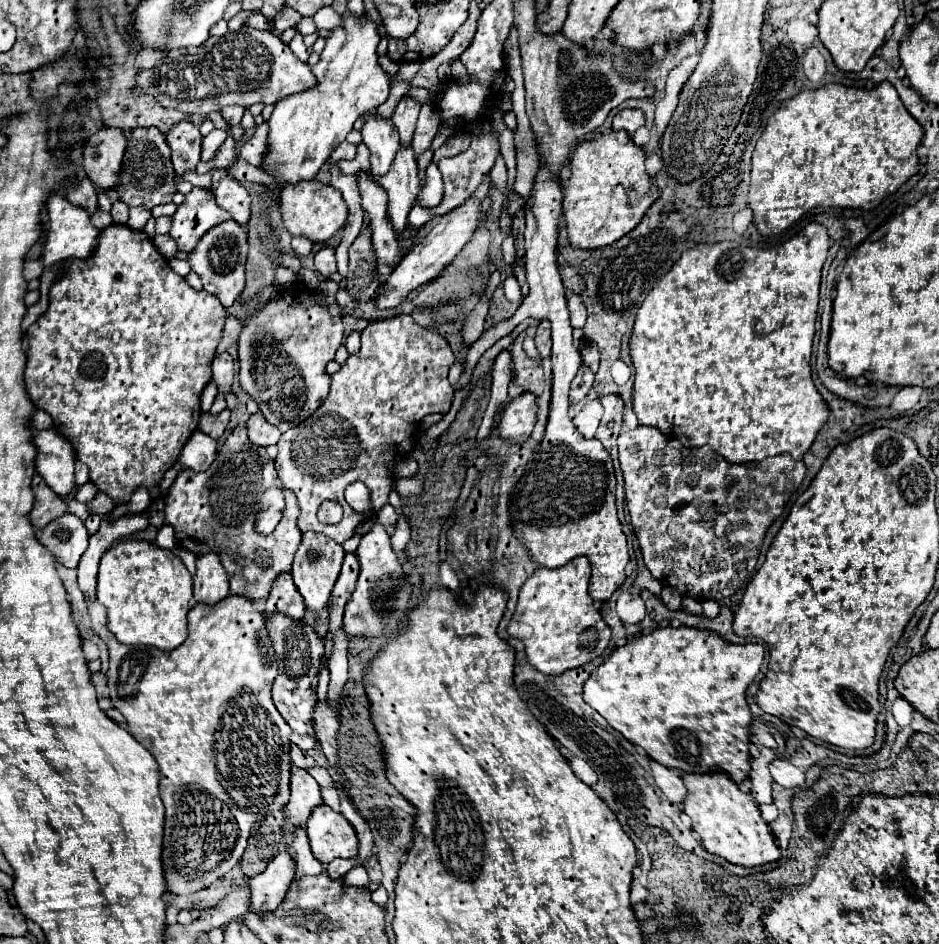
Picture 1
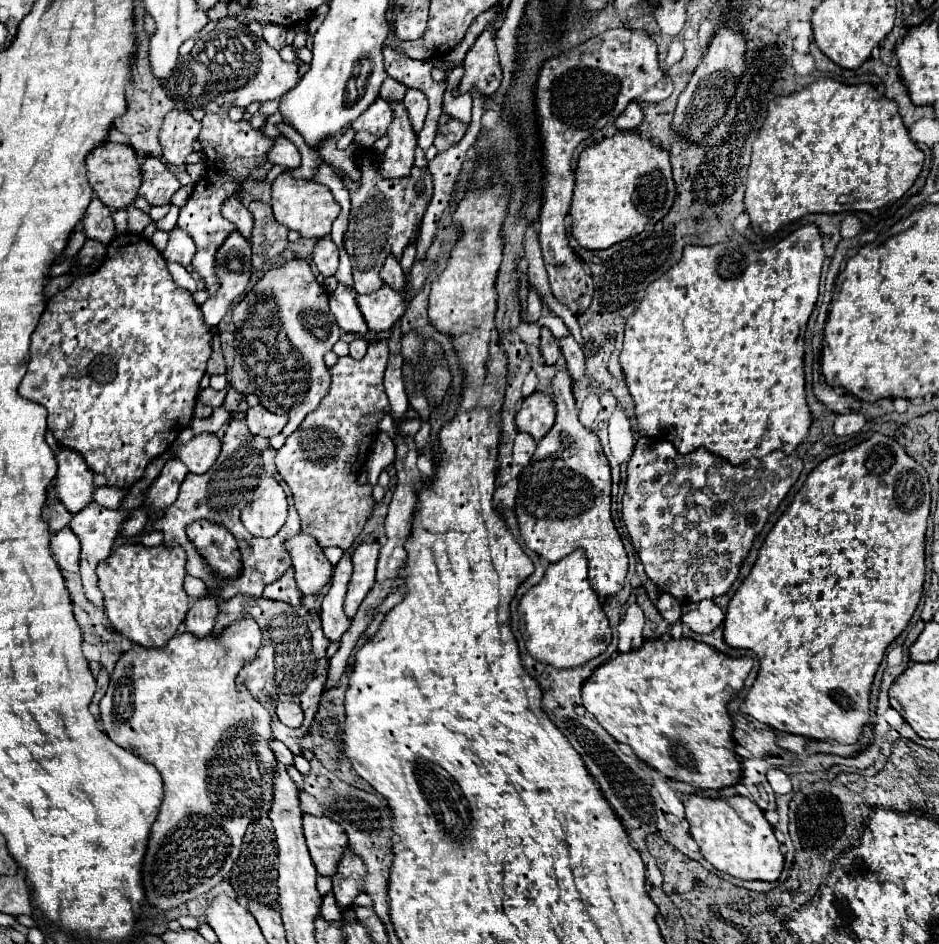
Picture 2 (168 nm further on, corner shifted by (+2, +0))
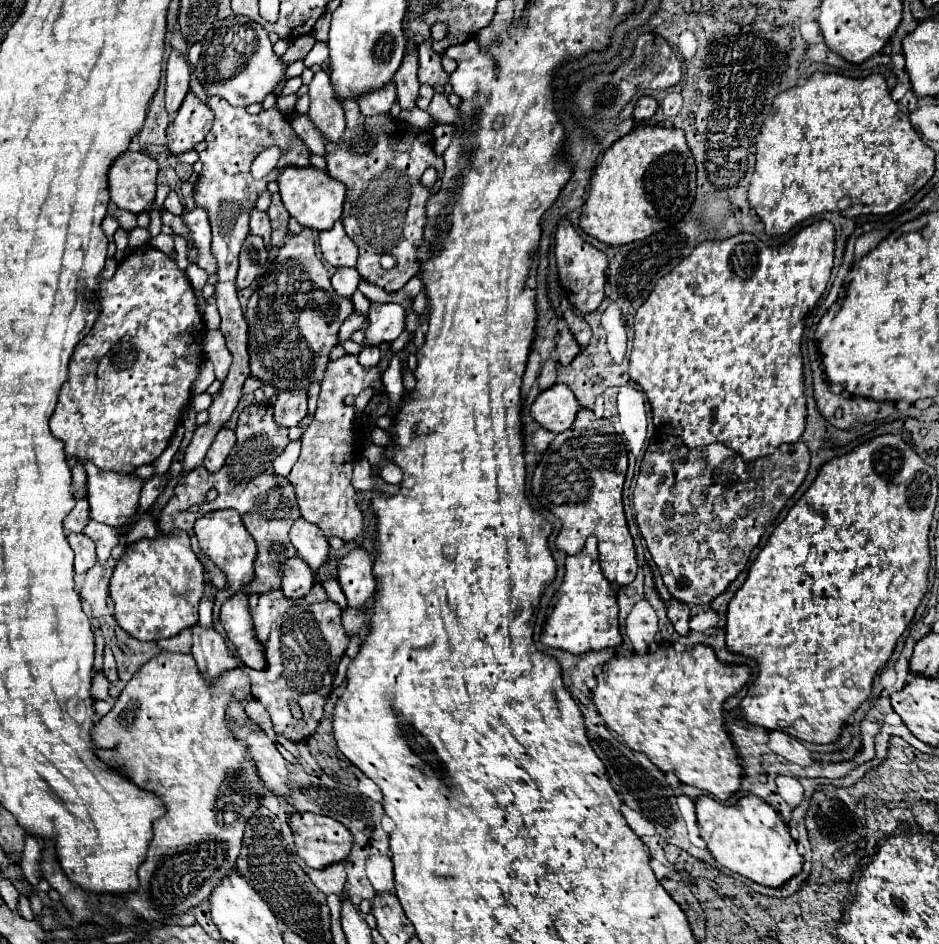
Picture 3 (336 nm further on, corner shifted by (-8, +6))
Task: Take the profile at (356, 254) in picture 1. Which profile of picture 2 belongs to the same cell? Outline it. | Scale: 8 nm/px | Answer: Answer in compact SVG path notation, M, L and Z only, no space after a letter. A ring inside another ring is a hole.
M359 148L355 152L355 164L361 172L361 178L355 182L345 172L335 168L335 172L343 178L345 188L351 196L351 212L349 212L349 228L345 232L343 244L351 258L353 266L353 280L357 294L371 294L377 292L383 284L379 272L387 260L387 256L397 256L401 260L403 250L417 240L417 230L421 226L423 214L431 202L433 180L429 170L413 168L409 178L383 178L379 174L379 154L373 148ZM423 180L425 190L419 196L415 192L415 182Z

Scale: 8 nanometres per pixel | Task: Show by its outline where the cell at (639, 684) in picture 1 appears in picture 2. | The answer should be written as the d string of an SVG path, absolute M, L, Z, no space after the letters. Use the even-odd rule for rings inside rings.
M653 638L637 652L615 654L599 666L583 684L583 704L617 742L631 746L635 756L645 760L653 770L701 790L721 790L737 784L741 778L741 764L733 750L733 722L727 714L727 704L743 688L751 668L751 658L729 658L703 642L671 638L665 644L661 638Z

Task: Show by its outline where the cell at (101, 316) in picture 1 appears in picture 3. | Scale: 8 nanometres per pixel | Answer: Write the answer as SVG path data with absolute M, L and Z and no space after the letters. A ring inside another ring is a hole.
M143 244L139 248L135 248L131 254L127 254L121 262L119 268L115 272L115 276L111 280L101 280L99 282L99 294L95 296L95 302L99 306L99 316L91 328L91 332L75 346L71 362L69 362L69 370L67 370L67 382L59 388L59 400L57 400L57 408L51 416L51 432L63 440L65 444L65 454L67 456L77 456L79 460L91 460L95 466L99 466L101 470L111 470L111 472L119 472L119 474L131 474L135 468L143 466L143 464L151 464L155 462L161 452L169 446L169 440L173 438L173 434L177 432L181 420L185 418L185 414L191 410L191 386L199 376L201 364L205 360L205 352L203 352L203 334L207 332L203 316L197 308L197 298L195 292L191 288L191 282L185 278L185 272L179 270L177 262L175 262L175 252L173 254L165 254L157 248L153 248L151 244Z

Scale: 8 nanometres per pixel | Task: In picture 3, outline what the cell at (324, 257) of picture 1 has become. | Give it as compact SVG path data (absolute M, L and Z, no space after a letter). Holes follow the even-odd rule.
M335 222L331 230L323 230L319 234L319 246L321 246L323 258L335 268L355 266L357 262L357 246L345 234L345 228L341 222Z

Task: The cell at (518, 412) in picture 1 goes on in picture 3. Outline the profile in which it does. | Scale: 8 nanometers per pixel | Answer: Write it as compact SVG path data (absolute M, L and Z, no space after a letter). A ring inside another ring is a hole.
M553 384L535 398L531 406L531 416L545 430L559 434L571 428L577 410L579 402L575 400L573 392L565 384Z

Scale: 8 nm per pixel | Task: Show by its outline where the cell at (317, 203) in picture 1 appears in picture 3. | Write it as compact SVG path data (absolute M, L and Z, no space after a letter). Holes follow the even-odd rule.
M307 166L307 168L283 168L279 172L279 194L283 200L285 210L295 218L301 226L307 226L311 230L329 230L337 220L341 220L343 214L343 202L345 202L345 186L343 182L327 176L323 170Z

